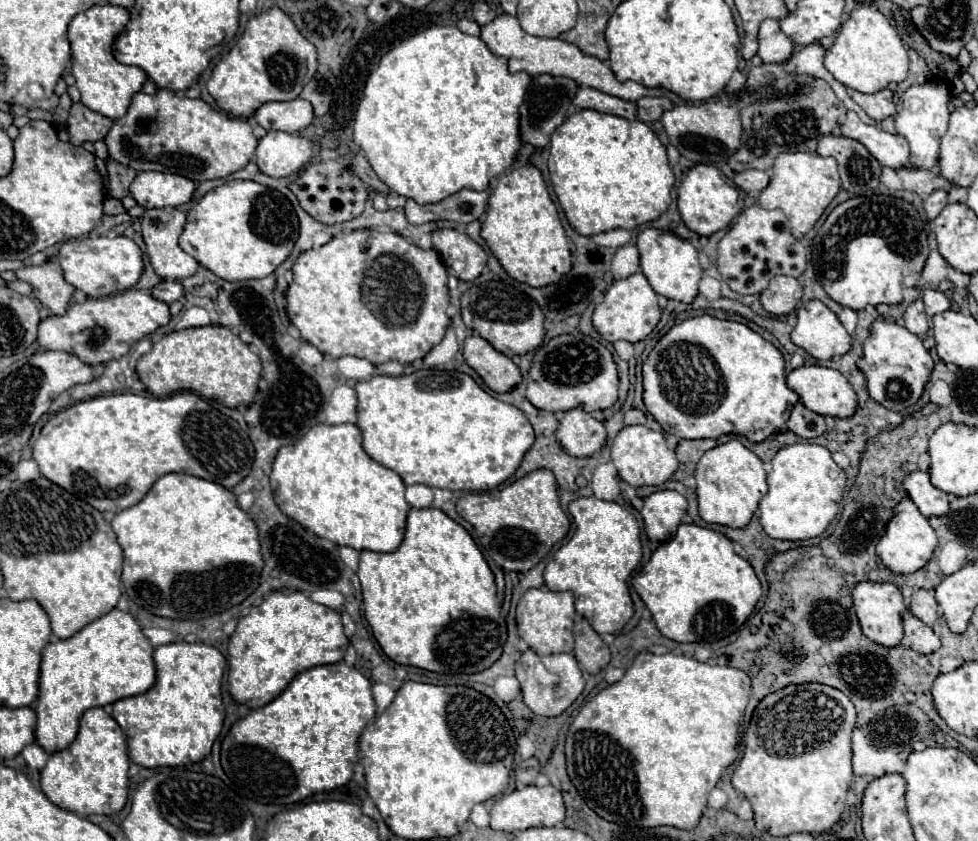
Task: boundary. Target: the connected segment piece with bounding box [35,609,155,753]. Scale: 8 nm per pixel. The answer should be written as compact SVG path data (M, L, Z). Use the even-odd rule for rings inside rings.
M119 609L109 611L107 615L85 625L73 637L59 639L43 649L41 671L39 671L39 697L35 703L35 713L37 713L35 743L41 745L47 753L57 753L61 749L67 749L77 735L77 723L87 709L103 707L123 697L145 693L153 685L153 681L155 681L153 647L143 635L141 627L129 613L123 613Z

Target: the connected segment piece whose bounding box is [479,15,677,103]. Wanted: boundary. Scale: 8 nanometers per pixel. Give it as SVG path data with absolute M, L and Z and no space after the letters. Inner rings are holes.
M499 15L491 23L483 25L479 37L487 43L487 47L495 55L501 55L509 61L509 71L525 71L531 77L537 77L537 75L543 75L543 73L549 73L549 75L555 75L555 77L565 75L565 77L571 77L573 81L577 81L579 85L587 85L587 87L593 87L597 91L603 91L603 93L609 93L609 95L615 95L615 97L621 97L621 99L633 101L633 103L639 97L645 97L645 95L667 95L669 99L677 101L677 95L673 95L665 89L647 89L647 87L643 87L635 81L619 83L617 79L613 79L613 71L603 61L599 61L597 57L583 55L575 45L561 41L561 39L547 39L547 37L529 35L521 29L517 17L511 17L511 15Z

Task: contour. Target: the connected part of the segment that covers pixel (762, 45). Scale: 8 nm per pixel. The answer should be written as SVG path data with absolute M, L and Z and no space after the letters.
M765 19L759 27L759 57L763 63L783 63L791 57L793 43L775 19Z

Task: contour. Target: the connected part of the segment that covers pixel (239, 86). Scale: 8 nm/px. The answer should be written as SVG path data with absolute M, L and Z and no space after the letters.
M273 7L267 13L249 19L241 39L215 65L207 89L223 111L239 119L249 119L263 103L297 99L315 71L315 47L297 31L293 21L279 7Z

